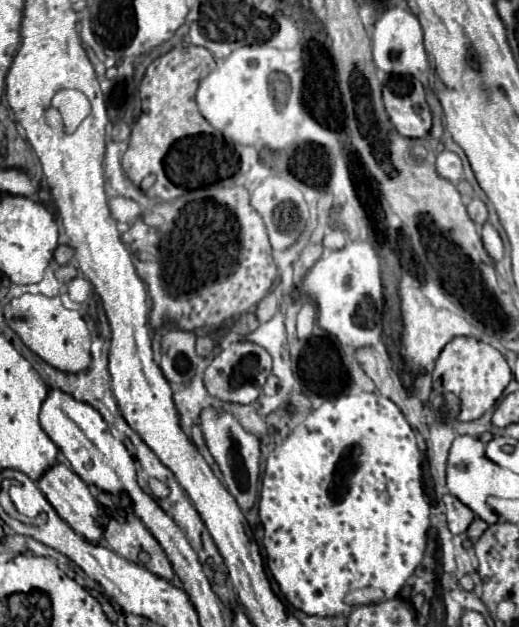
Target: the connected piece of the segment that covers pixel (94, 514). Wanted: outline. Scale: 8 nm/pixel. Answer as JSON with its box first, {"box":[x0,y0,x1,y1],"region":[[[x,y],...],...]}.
{"box":[37,461,107,543],"region":[[[57,461],[53,467],[49,467],[37,481],[39,489],[43,491],[43,495],[49,499],[49,503],[55,507],[55,511],[79,533],[83,535],[87,541],[91,543],[99,543],[99,539],[103,537],[103,525],[107,521],[105,511],[99,507],[97,499],[91,495],[89,487],[63,463]]]}

